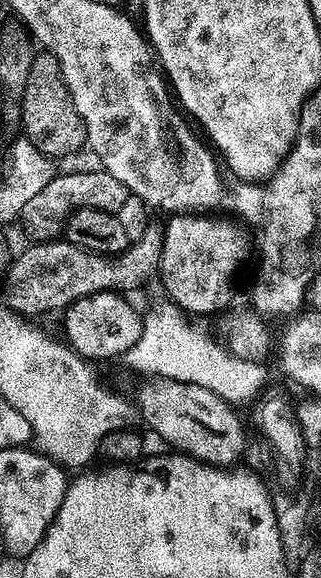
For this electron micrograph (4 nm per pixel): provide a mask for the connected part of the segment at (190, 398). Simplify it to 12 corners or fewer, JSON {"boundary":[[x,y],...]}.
{"boundary":[[146,379],[138,413],[172,451],[231,468],[232,403],[197,384]]}

